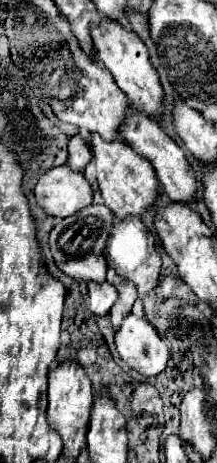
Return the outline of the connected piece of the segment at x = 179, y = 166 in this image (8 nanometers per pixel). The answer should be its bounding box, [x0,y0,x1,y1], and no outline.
[121,107,197,203]

